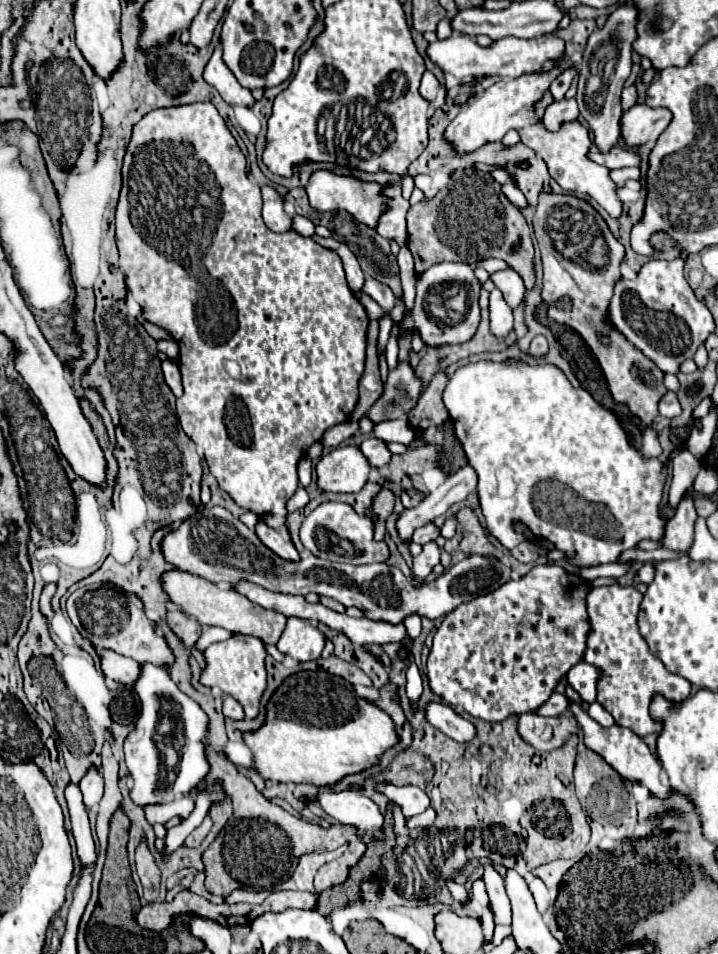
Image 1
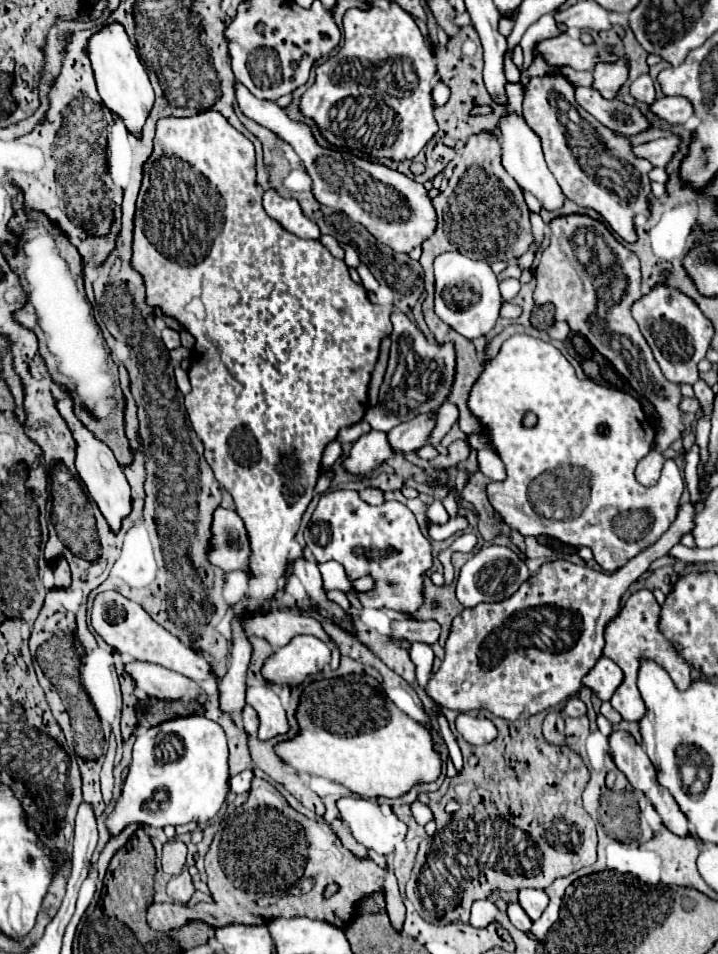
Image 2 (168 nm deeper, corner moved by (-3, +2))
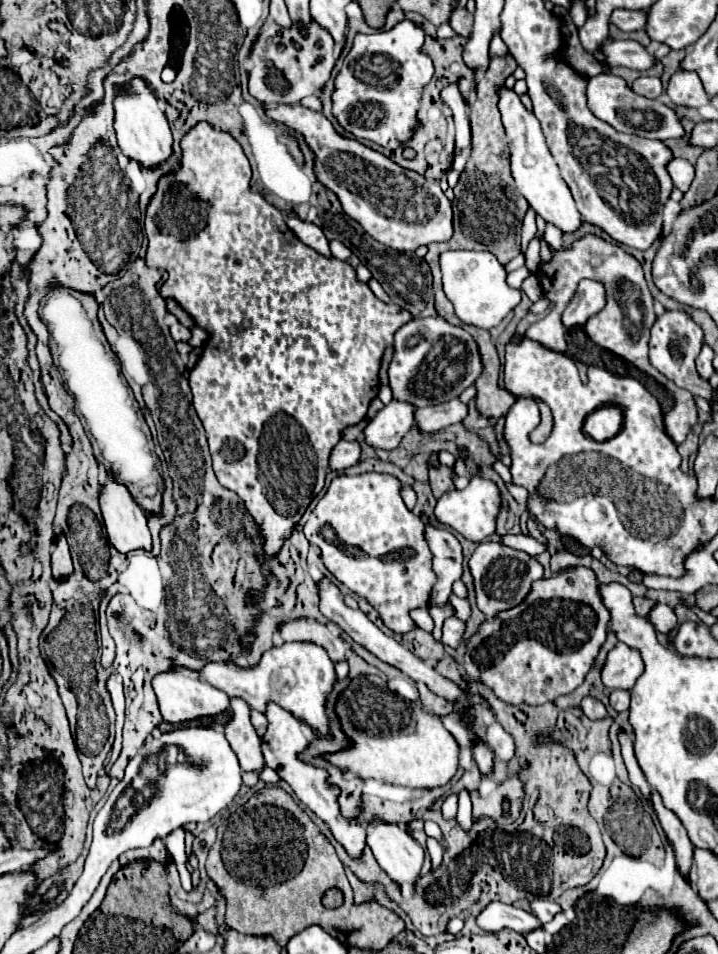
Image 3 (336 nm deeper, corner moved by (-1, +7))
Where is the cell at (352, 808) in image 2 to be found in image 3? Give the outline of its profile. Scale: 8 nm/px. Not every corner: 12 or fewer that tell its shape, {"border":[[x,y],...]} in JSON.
{"border":[[371,822],[367,844],[395,884],[415,890],[425,850],[405,826]]}

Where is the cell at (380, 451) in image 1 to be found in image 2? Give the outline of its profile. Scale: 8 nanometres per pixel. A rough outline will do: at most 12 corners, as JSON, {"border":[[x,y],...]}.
{"border":[[437,411],[391,429],[387,443],[395,453],[423,447]]}

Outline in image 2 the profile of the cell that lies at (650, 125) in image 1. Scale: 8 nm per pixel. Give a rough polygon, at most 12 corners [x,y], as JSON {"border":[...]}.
{"border":[[663,97],[649,111],[669,125],[683,125],[693,115],[683,97]]}

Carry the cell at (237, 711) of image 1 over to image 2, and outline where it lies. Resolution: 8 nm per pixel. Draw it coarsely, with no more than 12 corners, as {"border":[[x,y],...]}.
{"border":[[251,705],[243,707],[241,721],[249,735],[257,735],[259,719]]}

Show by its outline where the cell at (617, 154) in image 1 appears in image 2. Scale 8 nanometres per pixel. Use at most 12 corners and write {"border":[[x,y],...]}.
{"border":[[675,135],[633,145],[637,157],[663,167],[677,151]]}

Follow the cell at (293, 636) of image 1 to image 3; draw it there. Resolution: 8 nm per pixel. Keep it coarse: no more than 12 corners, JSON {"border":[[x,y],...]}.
{"border":[[311,642],[263,654],[257,668],[207,664],[201,680],[263,712],[285,708],[323,738],[335,686]]}

